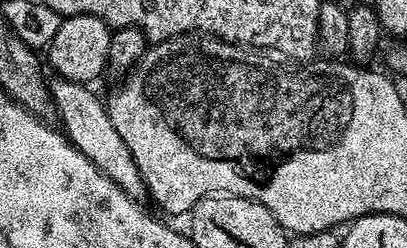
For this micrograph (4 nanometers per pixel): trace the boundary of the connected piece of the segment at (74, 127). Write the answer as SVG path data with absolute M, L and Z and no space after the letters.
M56 78L51 81L52 106L55 115L57 117L60 115L60 120L64 123L62 125L64 134L79 152L86 154L86 158L90 158L90 162L94 162L94 166L105 172L128 197L137 202L147 201L148 187L134 162L134 156L127 149L126 142L122 142L118 130L114 130L105 101L99 100L88 88L91 87L79 80Z

